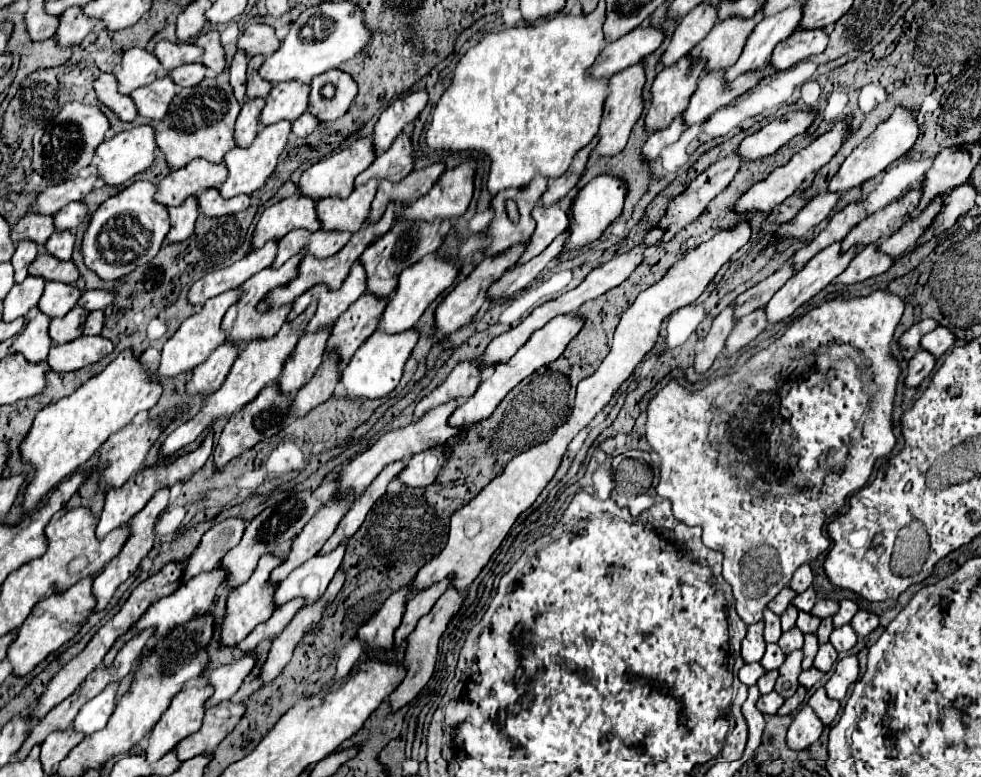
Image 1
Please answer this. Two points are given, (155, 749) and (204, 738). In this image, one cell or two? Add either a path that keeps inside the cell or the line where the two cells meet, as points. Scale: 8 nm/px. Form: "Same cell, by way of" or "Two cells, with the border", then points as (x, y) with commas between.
Two cells, with the border (173, 750), (179, 741), (182, 741), (185, 737), (192, 735), (201, 728), (205, 709)

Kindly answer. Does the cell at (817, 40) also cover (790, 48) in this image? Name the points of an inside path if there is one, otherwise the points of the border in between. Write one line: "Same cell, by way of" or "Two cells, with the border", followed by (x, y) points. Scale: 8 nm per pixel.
Same cell, by way of (801, 50)

